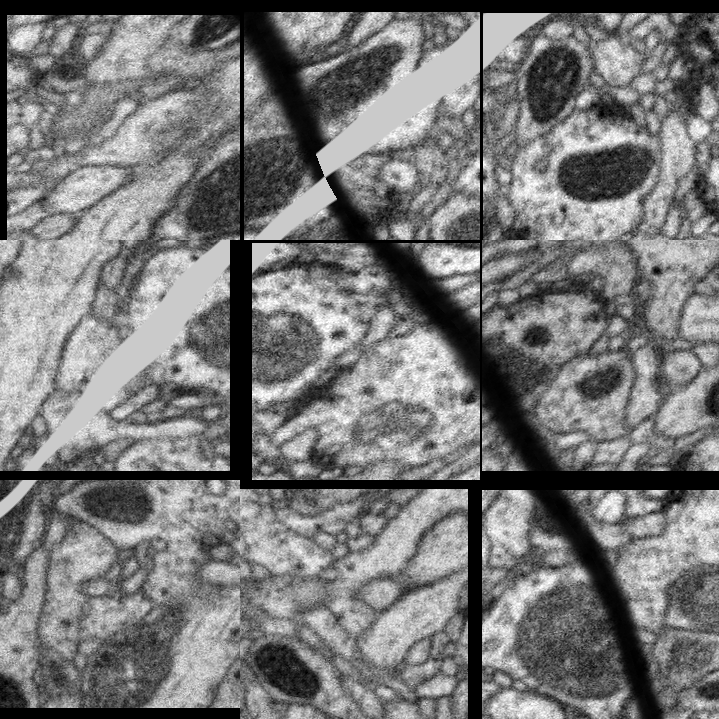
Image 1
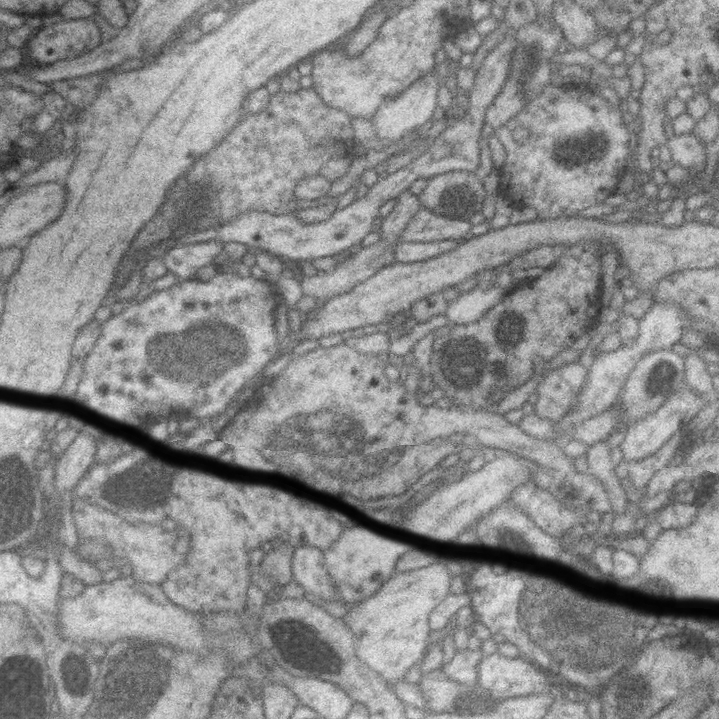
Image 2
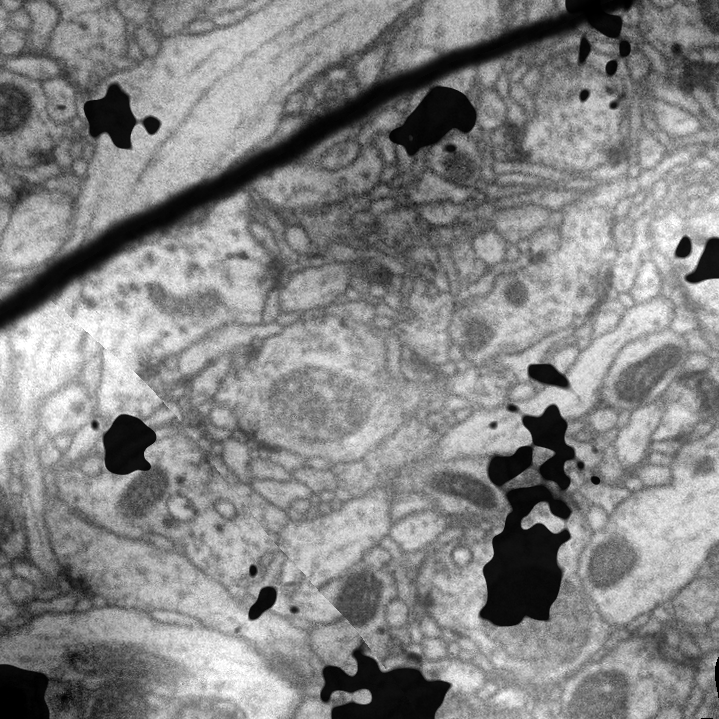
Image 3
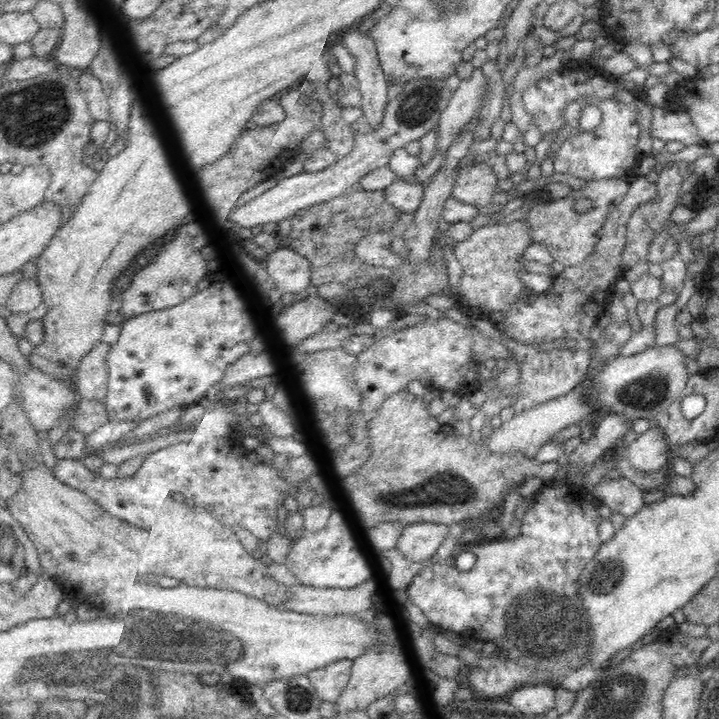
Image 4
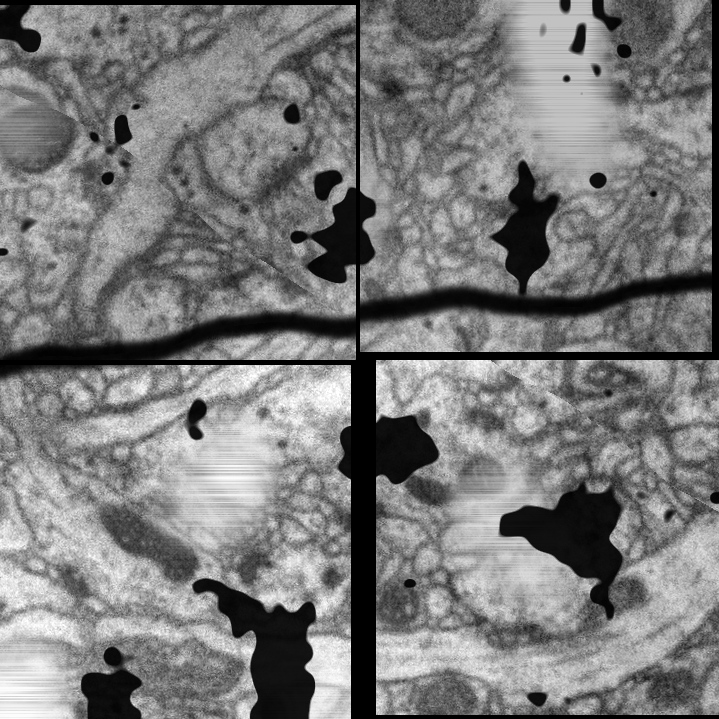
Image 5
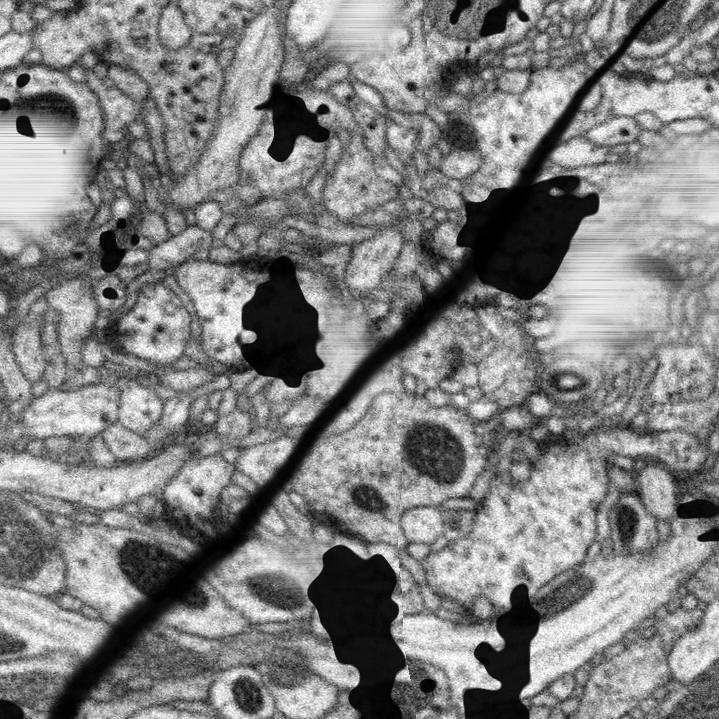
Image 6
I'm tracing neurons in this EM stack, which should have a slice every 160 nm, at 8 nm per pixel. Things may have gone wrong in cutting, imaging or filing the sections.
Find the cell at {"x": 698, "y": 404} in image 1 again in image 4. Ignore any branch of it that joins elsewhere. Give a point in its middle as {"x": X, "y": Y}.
{"x": 649, "y": 452}

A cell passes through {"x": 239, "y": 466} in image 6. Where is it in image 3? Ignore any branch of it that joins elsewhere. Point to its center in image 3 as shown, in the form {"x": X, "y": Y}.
{"x": 321, "y": 388}

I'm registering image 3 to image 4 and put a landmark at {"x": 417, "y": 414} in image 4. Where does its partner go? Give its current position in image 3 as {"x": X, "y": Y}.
{"x": 411, "y": 399}

